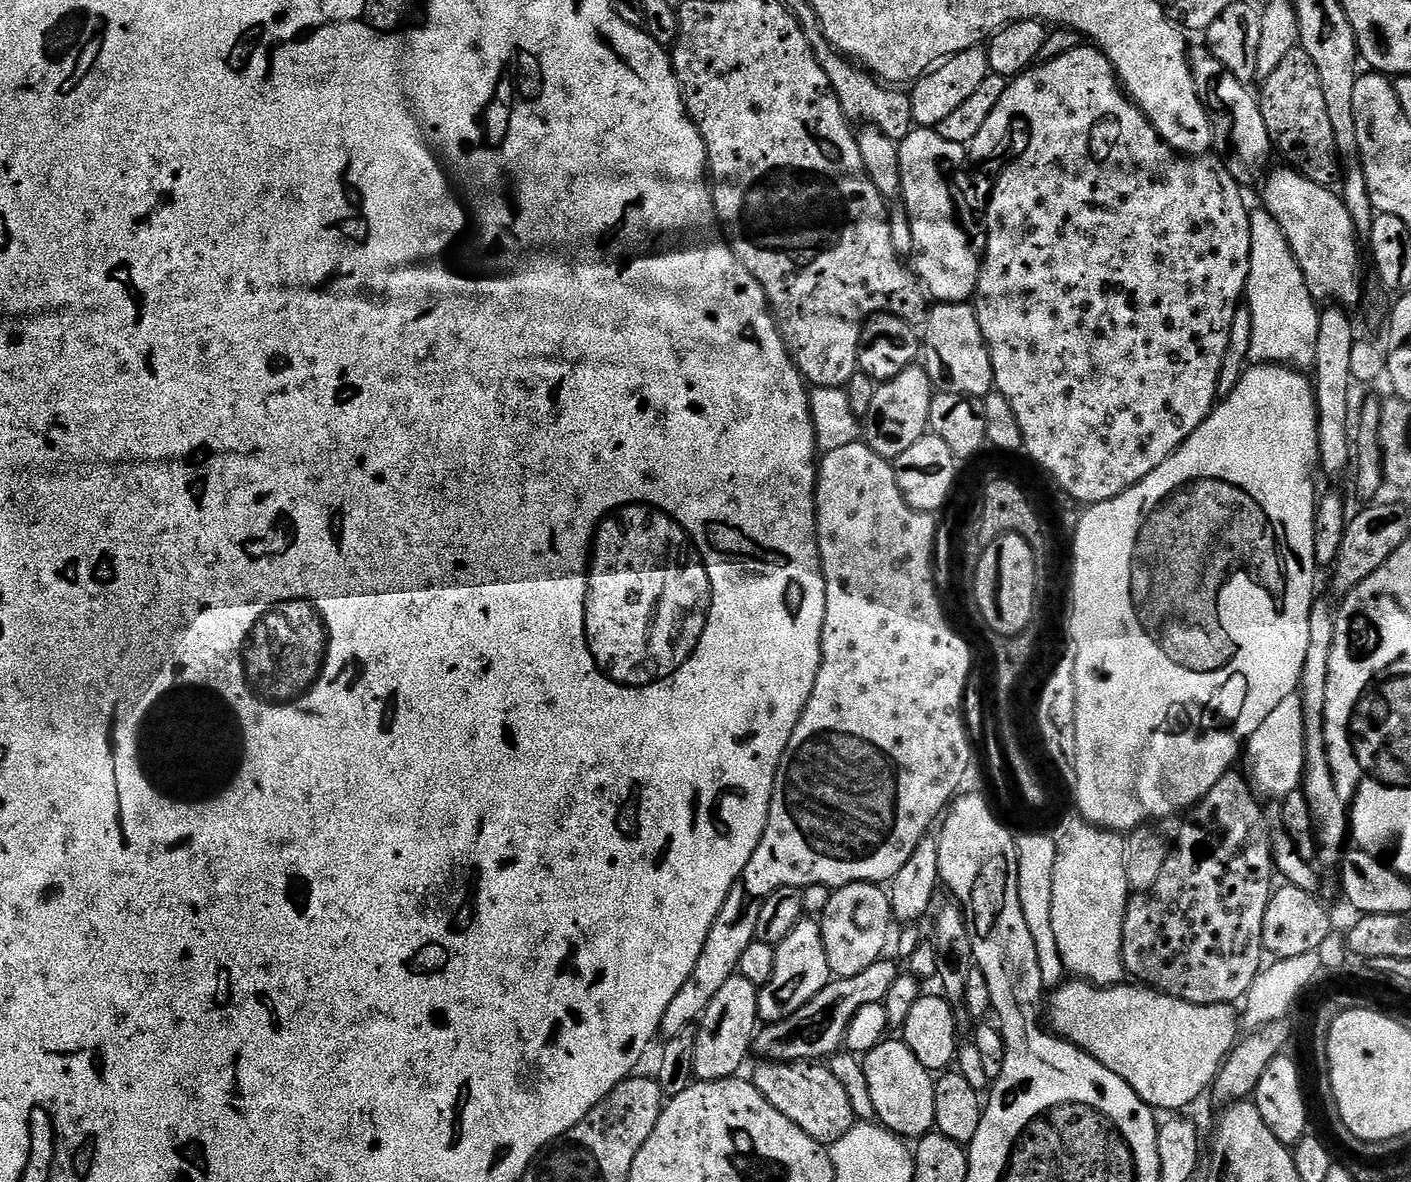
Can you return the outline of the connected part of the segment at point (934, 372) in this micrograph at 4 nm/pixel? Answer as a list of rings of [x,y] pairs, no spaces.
[[[971,303],[931,305],[922,328],[922,367],[928,371],[928,377],[936,392],[946,394],[962,394],[963,396],[986,397],[996,387],[994,366],[990,362],[990,350],[986,346],[986,338],[982,334],[982,326],[978,326],[978,314]]]

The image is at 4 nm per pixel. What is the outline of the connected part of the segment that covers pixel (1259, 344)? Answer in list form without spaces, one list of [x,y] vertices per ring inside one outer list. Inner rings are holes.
[[[1269,212],[1250,215],[1250,274],[1246,289],[1246,307],[1250,310],[1249,361],[1252,364],[1286,364],[1297,370],[1311,369],[1318,346],[1318,322],[1321,309],[1306,286],[1306,278],[1282,234],[1282,226]]]

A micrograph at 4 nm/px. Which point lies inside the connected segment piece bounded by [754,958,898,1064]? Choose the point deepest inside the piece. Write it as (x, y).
(818, 1030)

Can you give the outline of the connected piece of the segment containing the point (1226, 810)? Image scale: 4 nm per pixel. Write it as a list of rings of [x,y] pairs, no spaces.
[[[1236,770],[1227,772],[1214,785],[1214,790],[1207,792],[1191,809],[1192,821],[1188,820],[1182,824],[1181,836],[1176,840],[1175,847],[1169,854],[1165,866],[1162,867],[1162,872],[1158,880],[1154,882],[1152,890],[1133,895],[1129,899],[1124,929],[1122,930],[1122,958],[1124,959],[1125,973],[1141,985],[1155,988],[1158,992],[1165,992],[1168,996],[1196,1005],[1233,1005],[1237,1003],[1236,1000],[1241,1001],[1251,987],[1253,980],[1261,973],[1260,959],[1265,959],[1266,956],[1262,942],[1262,918],[1266,918],[1266,906],[1274,891],[1270,824],[1269,821],[1264,821],[1264,812],[1260,809],[1261,801],[1251,783],[1241,773],[1240,777],[1238,772]]]

